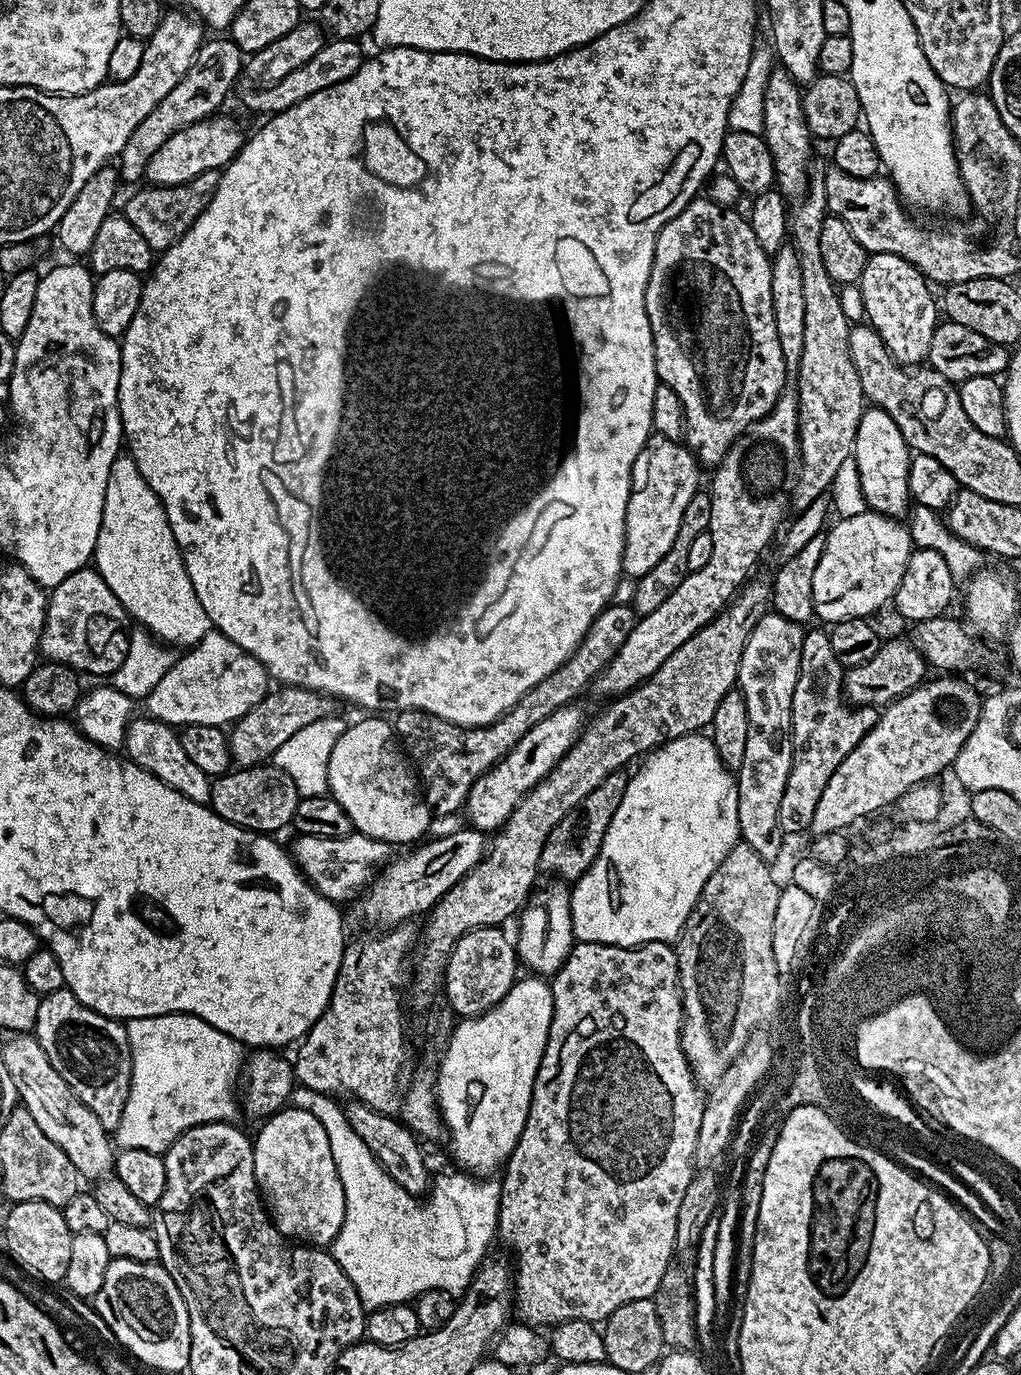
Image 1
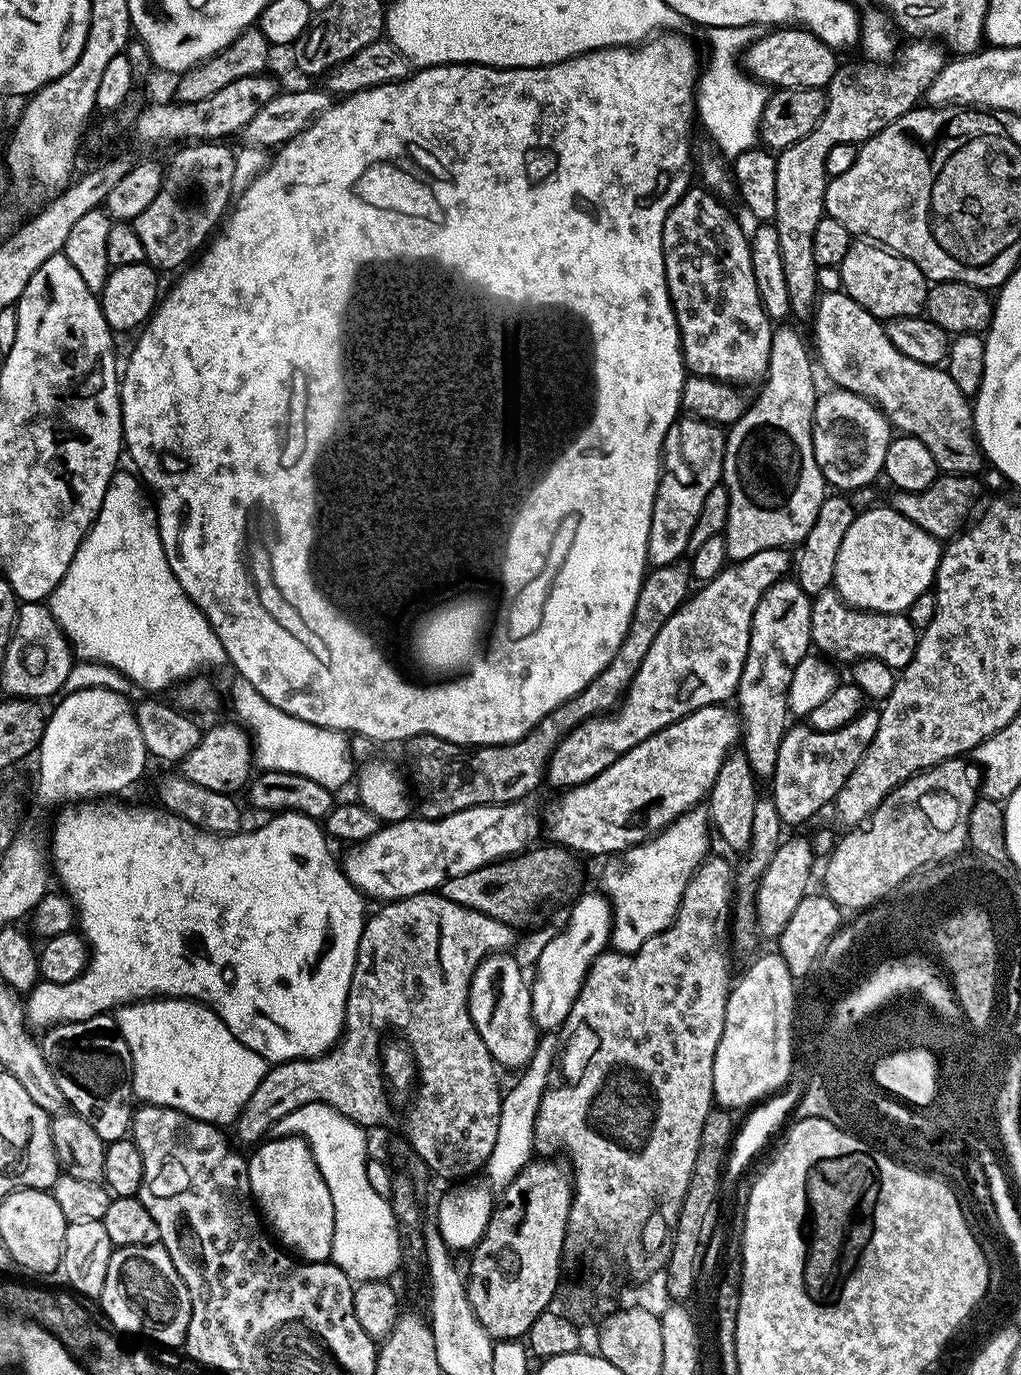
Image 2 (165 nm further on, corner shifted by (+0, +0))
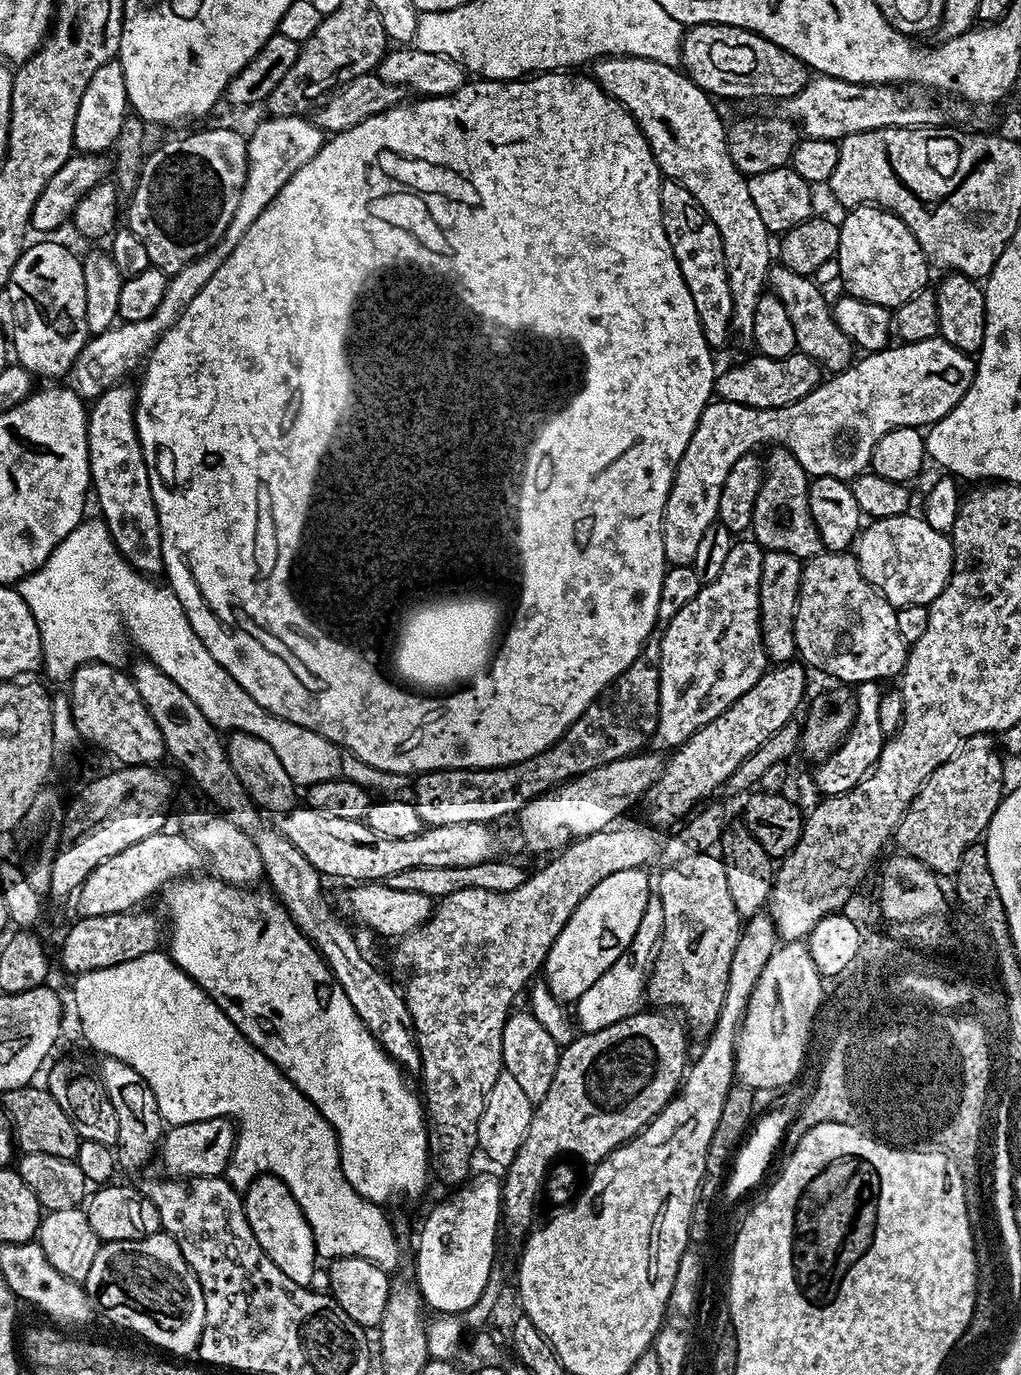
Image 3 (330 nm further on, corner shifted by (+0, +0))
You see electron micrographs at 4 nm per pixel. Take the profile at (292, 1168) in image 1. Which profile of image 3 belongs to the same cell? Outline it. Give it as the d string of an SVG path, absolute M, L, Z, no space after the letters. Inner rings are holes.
M263 1173L253 1179L243 1195L247 1222L258 1240L259 1246L286 1278L299 1285L310 1286L316 1272L317 1254L313 1230L304 1211L298 1206L289 1188L279 1176Z

